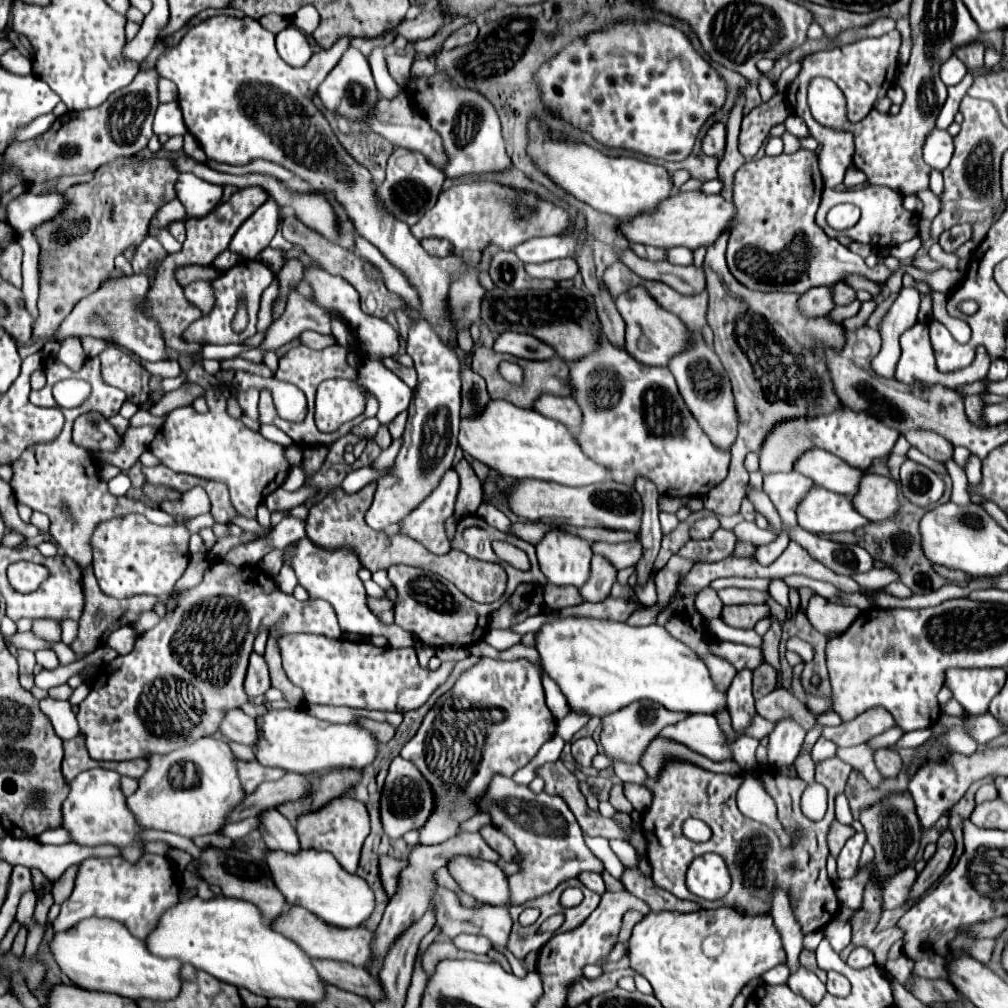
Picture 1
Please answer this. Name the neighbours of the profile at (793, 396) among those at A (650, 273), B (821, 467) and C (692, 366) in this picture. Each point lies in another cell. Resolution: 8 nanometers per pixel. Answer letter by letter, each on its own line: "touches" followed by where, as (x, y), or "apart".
A: touches (706, 278)
B: apart
C: touches (732, 393)

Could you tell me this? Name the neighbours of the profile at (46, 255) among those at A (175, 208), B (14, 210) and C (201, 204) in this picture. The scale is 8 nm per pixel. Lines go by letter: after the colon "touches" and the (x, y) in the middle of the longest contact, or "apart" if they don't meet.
A: touches (160, 208)
B: touches (55, 215)
C: touches (174, 185)

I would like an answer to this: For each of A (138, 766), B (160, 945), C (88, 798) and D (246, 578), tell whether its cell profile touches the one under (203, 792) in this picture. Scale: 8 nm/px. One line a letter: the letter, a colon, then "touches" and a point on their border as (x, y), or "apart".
A: touches (145, 769)
B: apart
C: touches (132, 814)
D: touches (182, 746)

